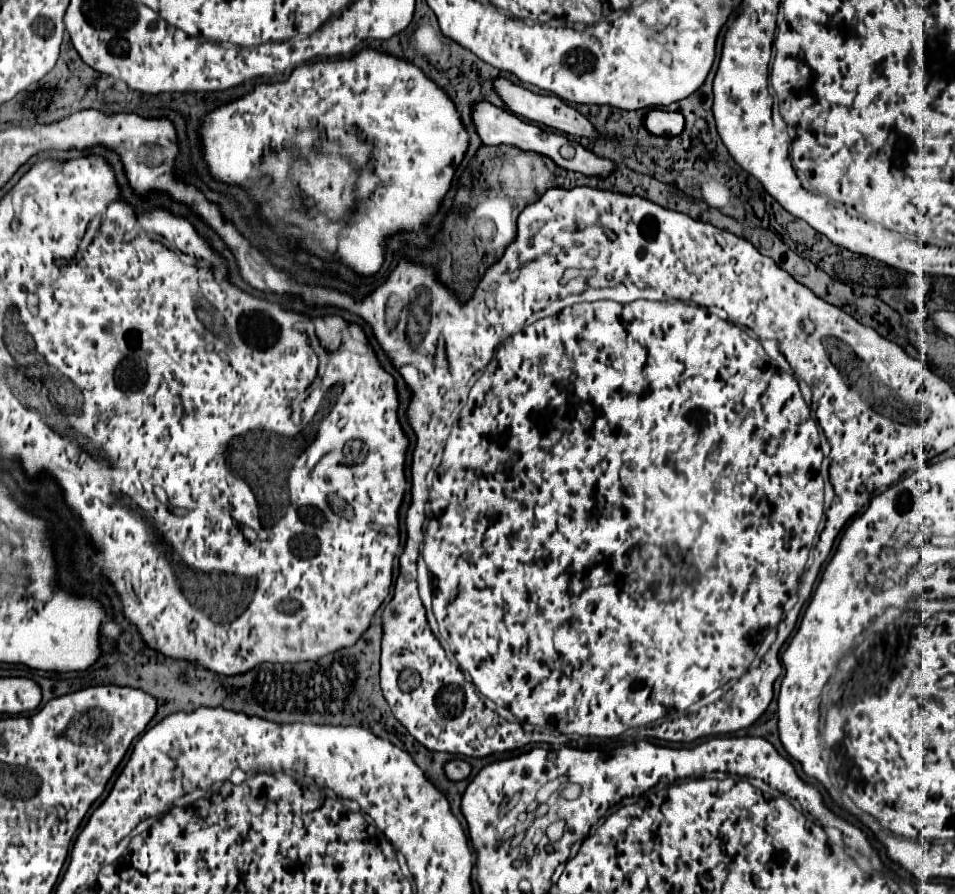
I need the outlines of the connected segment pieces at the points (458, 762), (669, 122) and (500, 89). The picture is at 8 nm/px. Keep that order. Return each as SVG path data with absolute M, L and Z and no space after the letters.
M455 759L455 761L449 761L445 765L445 773L453 781L463 781L463 779L467 779L471 775L471 765L467 761L463 761L463 759Z
M653 109L645 117L645 127L653 135L663 135L663 137L675 137L683 131L685 127L685 117L681 113L671 113L663 109Z
M495 77L493 81L493 89L495 93L499 95L499 99L505 103L505 109L511 111L513 115L517 117L523 117L523 119L529 119L533 123L539 123L539 125L545 125L545 127L553 127L557 131L563 131L567 135L573 135L573 137L587 137L587 139L599 139L599 133L595 131L595 127L589 123L587 117L583 117L575 107L567 105L563 99L555 97L555 95L539 95L539 93L533 93L521 85L515 85L513 81L505 79L505 77Z

